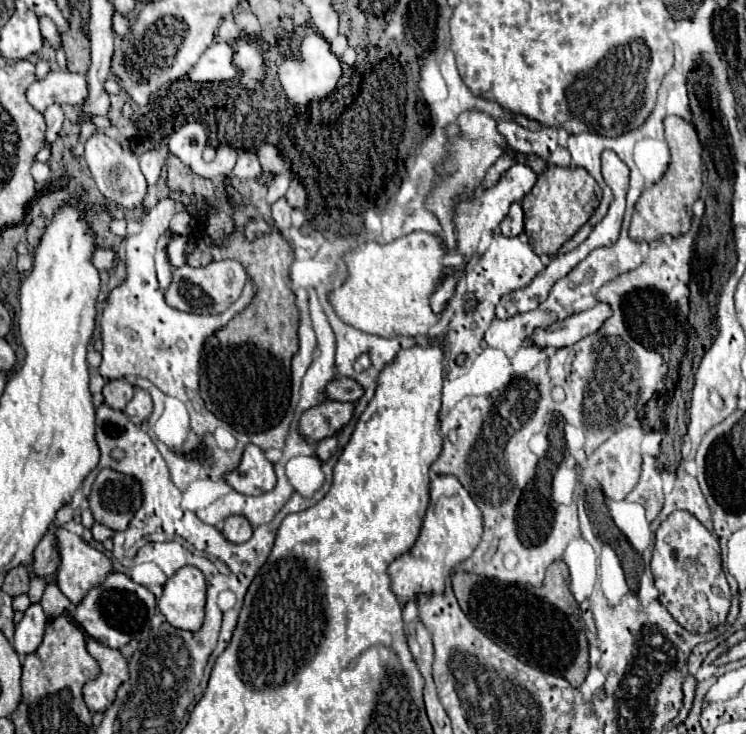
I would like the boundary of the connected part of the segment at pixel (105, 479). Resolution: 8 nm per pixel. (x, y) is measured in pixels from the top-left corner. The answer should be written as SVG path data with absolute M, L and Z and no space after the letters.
M102 469L92 485L90 509L96 523L114 531L124 531L142 503L140 485L122 473Z

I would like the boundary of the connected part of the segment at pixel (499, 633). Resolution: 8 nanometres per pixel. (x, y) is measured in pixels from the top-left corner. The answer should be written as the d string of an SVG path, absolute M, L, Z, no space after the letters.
M554 561L548 567L546 579L540 587L508 585L498 579L456 571L452 575L452 589L460 609L496 645L546 673L568 679L572 687L584 683L588 675L586 625L570 591L570 573L564 561Z

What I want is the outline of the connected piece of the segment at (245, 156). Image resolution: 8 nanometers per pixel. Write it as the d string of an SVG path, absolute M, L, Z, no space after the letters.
M242 153L236 167L234 167L234 175L236 177L246 177L246 179L256 179L262 175L262 167L256 155L250 153Z

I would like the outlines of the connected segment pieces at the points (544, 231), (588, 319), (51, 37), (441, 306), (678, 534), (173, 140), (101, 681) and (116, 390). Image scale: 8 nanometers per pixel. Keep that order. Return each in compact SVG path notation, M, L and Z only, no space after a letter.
M550 165L538 175L534 189L522 199L524 209L524 233L536 255L556 255L556 251L566 243L594 213L602 199L602 189L582 167L556 167Z
M596 303L594 307L576 313L572 317L566 317L562 321L556 321L554 325L546 327L546 329L536 329L532 333L532 343L540 349L548 349L548 347L568 347L574 345L576 341L580 341L582 337L596 333L602 323L610 317L610 307L606 303Z
M40 17L40 29L42 29L42 37L50 43L50 47L54 51L58 51L60 49L60 33L58 33L56 25L48 17Z
M450 267L450 269L448 269L448 275L444 277L444 281L442 281L442 283L436 287L436 291L432 293L432 297L430 297L430 307L432 307L434 313L444 313L444 311L446 311L450 299L452 299L454 293L456 293L456 285L458 285L456 273L458 273L460 269L462 269L462 267Z
M674 511L656 529L652 575L658 601L688 631L706 633L726 621L730 611L730 585L726 581L716 537L688 511Z
M186 123L168 135L170 153L176 155L184 165L188 165L198 175L206 175L208 171L208 163L204 163L202 159L206 143L208 137L200 123Z
M86 637L86 651L98 661L100 673L82 687L84 703L92 713L106 711L106 707L116 699L116 689L128 677L128 663L118 649L104 647L92 637Z
M114 379L114 381L106 381L106 385L102 387L102 397L104 403L108 403L112 409L124 409L124 405L132 399L134 395L134 387L130 383L126 383L124 379Z

